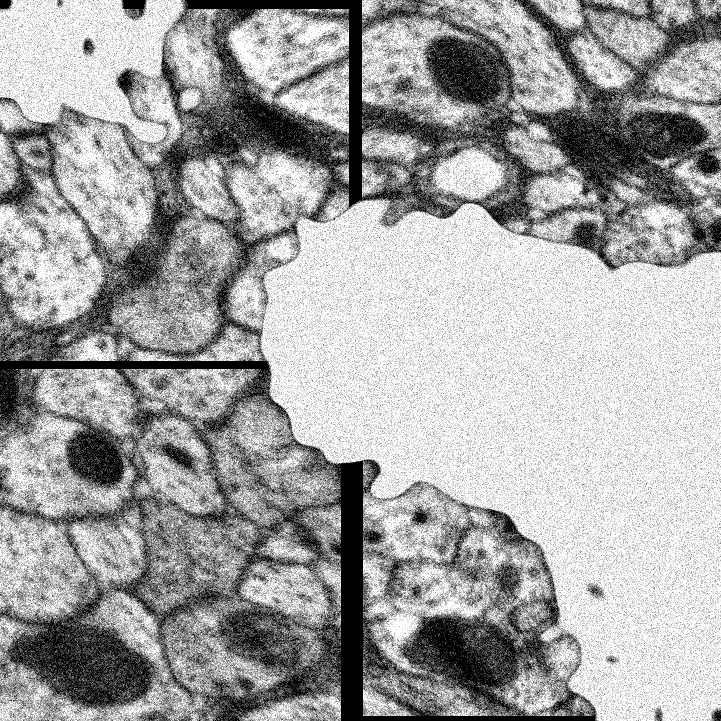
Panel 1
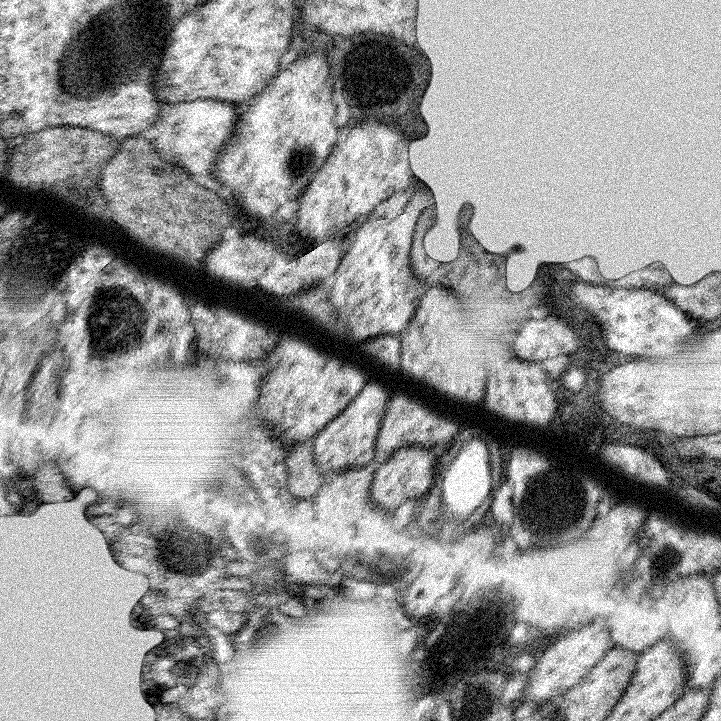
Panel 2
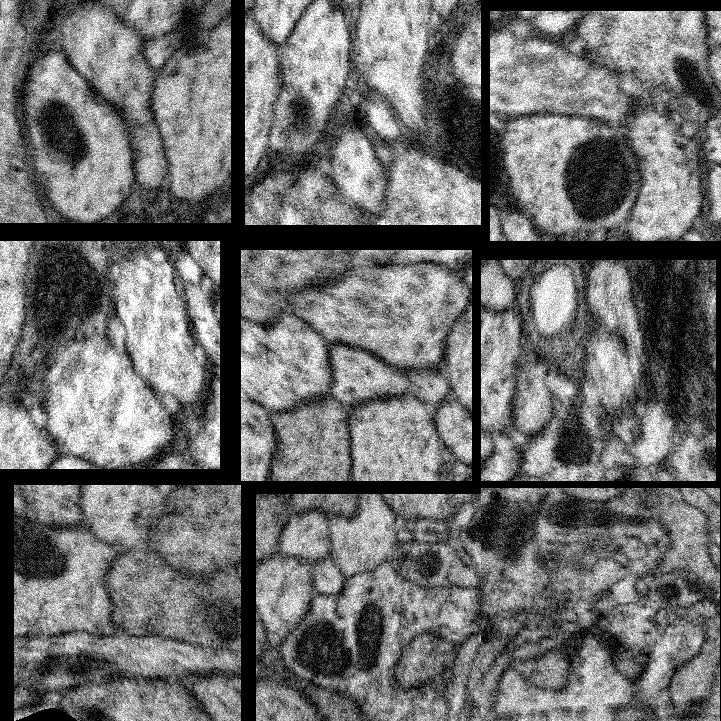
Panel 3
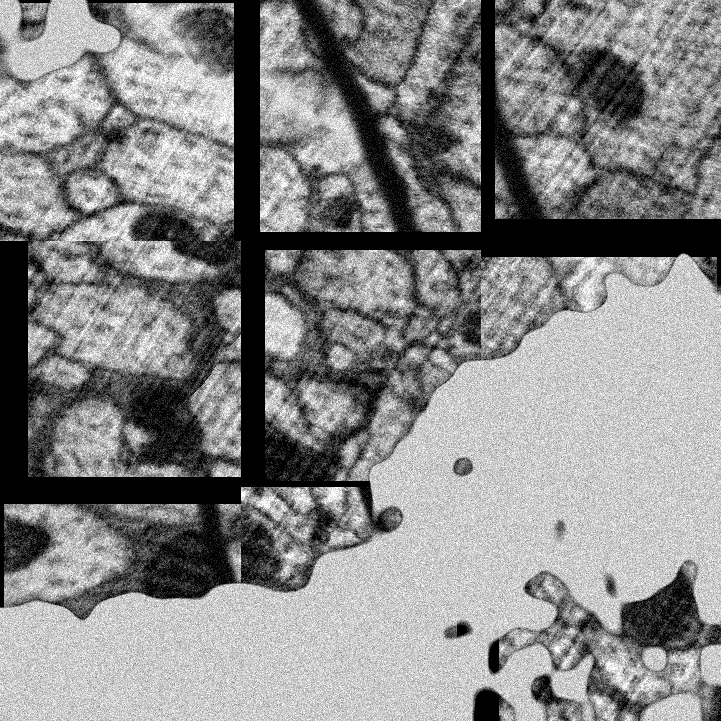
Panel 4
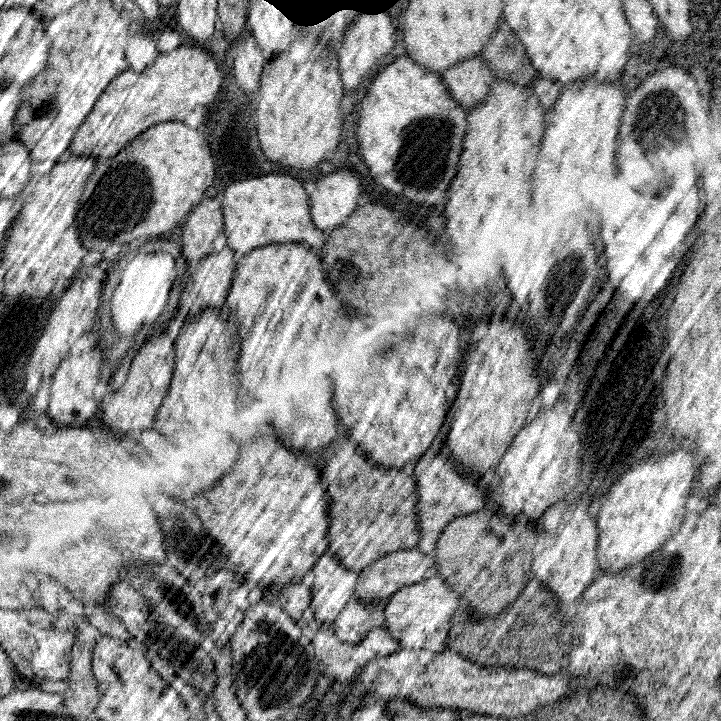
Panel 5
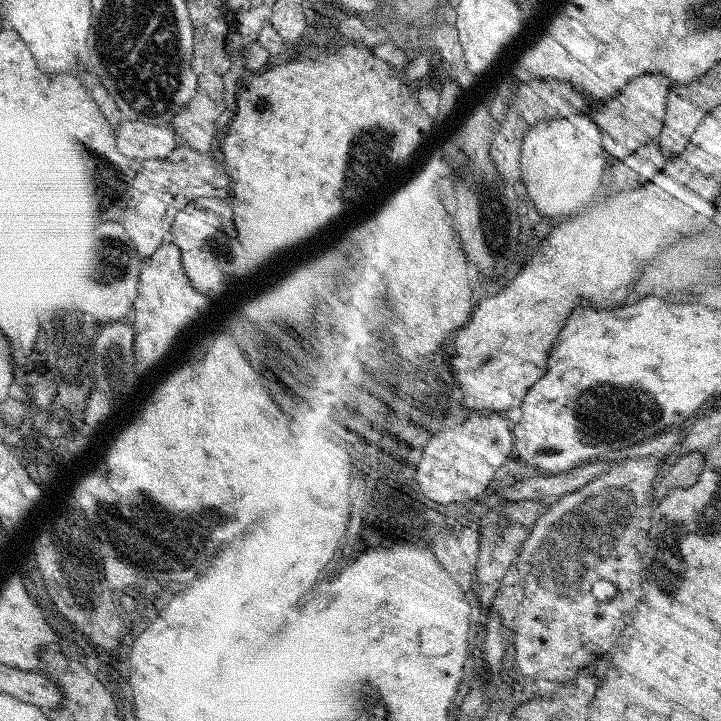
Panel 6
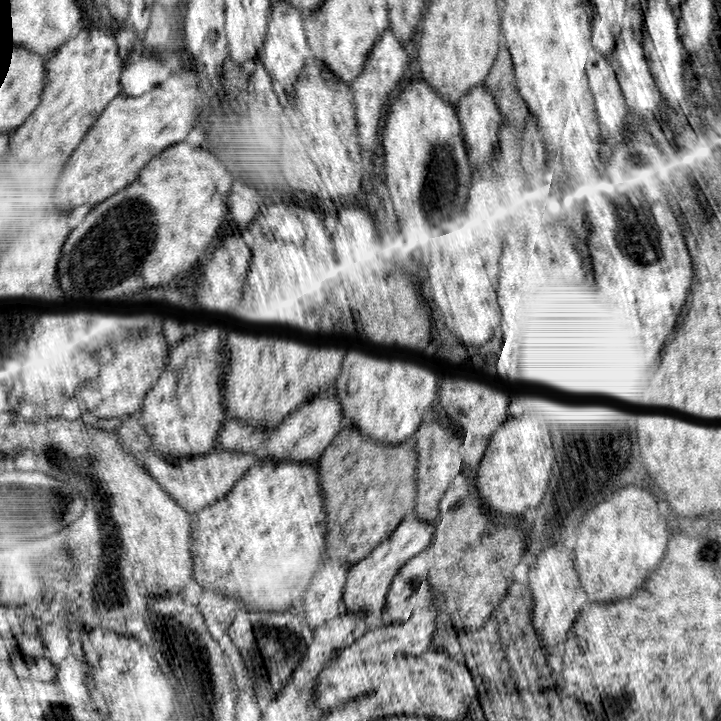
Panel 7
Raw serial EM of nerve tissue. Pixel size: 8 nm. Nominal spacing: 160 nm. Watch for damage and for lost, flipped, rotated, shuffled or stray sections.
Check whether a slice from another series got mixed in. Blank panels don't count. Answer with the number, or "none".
6

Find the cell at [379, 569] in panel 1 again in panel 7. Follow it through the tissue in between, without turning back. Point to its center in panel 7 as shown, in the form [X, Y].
[292, 713]

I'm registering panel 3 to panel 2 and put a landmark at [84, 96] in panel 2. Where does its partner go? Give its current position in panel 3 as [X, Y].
[57, 557]

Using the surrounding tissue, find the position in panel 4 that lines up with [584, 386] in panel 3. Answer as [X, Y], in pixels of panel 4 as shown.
[326, 362]

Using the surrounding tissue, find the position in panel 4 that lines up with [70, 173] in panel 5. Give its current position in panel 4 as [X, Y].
[621, 670]

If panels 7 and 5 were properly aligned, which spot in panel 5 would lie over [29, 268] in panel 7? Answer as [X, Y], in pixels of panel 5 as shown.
[29, 230]

